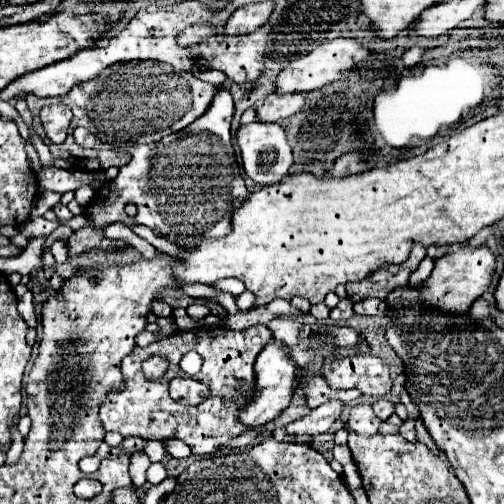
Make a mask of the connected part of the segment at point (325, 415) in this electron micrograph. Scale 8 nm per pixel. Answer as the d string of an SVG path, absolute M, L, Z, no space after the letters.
M327 402L327 404L313 408L307 416L285 426L287 440L299 442L299 444L313 442L319 434L327 432L333 426L333 422L341 416L341 412L343 412L341 402Z

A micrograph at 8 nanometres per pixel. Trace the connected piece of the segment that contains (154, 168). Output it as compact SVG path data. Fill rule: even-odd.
M221 86L215 102L203 118L197 118L191 126L161 138L151 144L133 144L129 148L131 162L119 168L119 176L105 182L87 204L87 220L91 226L73 232L67 240L69 252L75 256L91 248L121 248L123 242L107 240L101 228L117 220L127 224L145 224L157 236L165 236L177 246L195 246L197 236L219 238L231 228L231 214L239 202L249 194L245 182L239 174L231 144L231 118L233 118L233 98L227 88ZM125 204L137 204L137 214L127 216Z

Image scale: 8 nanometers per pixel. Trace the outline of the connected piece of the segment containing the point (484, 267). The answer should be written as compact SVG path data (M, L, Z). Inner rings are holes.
M463 244L455 252L445 254L435 260L435 268L431 276L425 280L427 290L423 290L423 298L431 302L431 306L439 306L439 310L455 310L467 312L471 304L489 290L491 280L495 274L495 254L489 246L469 246Z

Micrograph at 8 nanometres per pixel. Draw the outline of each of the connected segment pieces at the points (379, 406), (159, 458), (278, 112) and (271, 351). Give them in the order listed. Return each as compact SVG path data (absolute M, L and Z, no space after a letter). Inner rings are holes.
M379 398L375 404L373 404L373 410L375 414L379 414L379 418L389 418L393 412L395 412L395 402L389 402L385 398Z
M147 442L145 444L145 454L151 458L151 462L163 462L167 452L161 442Z
M269 94L263 104L257 106L257 120L277 122L281 118L289 118L297 114L305 106L307 94Z
M273 340L269 342L261 354L255 360L255 378L257 378L257 392L251 404L247 404L247 410L243 410L243 414L239 414L239 420L247 422L249 428L255 428L259 424L271 422L273 418L277 418L291 402L293 398L293 390L295 390L295 382L297 382L297 364L291 360L289 352L283 350L285 344Z

